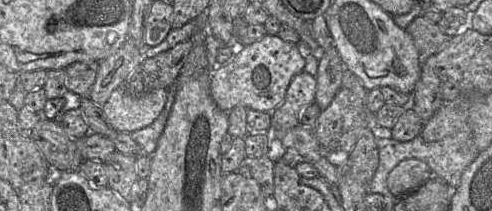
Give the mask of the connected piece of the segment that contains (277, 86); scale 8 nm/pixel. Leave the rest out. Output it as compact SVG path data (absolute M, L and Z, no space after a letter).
M266 34L252 44L239 46L229 62L212 69L210 93L217 107L225 112L245 106L271 113L283 103L292 78L304 71L305 63L297 44Z

